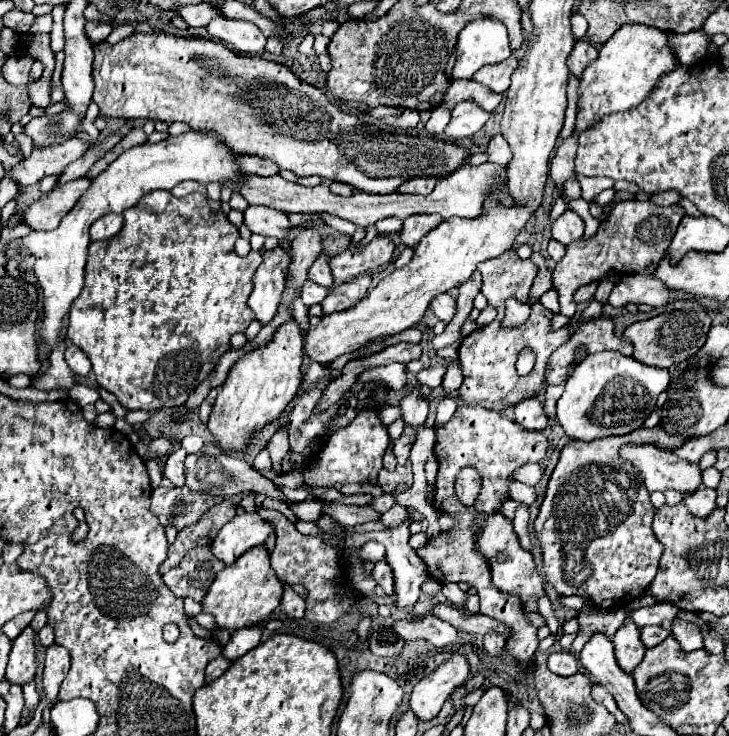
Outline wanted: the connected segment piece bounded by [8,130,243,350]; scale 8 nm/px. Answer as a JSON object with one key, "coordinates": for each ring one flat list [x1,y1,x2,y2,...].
{"coordinates":[[191,130,177,138,161,140,151,146,149,144,135,146,123,152,113,164,107,166,105,172,101,172,93,180,89,190,79,198,79,202,73,206,73,210,61,220,61,224,55,230,49,232,37,230,31,232,27,238,10,242,9,247,25,246,35,256,35,276,43,290,43,312,37,320,37,336,43,340,43,346,47,350,53,350,55,346,65,342,65,338,61,336,63,322,69,316,71,304,83,290,87,246,91,242,89,226,97,218,109,212,123,214,127,208,135,206,139,198,143,198,147,192,159,188,171,190,175,184,185,180,197,180,201,184,233,180,243,174,233,160,235,154,227,146,217,142,213,134,201,134,197,130]]}

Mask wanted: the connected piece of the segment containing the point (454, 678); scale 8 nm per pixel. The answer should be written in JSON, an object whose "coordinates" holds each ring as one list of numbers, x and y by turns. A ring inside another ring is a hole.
{"coordinates":[[455,652,451,658,441,662,431,674,417,682,411,692,409,706,419,720,431,720,439,714,445,700,451,692,467,682,469,678,469,660,465,654]]}

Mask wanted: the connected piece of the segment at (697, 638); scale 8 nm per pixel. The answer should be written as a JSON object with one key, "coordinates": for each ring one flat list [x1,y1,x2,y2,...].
{"coordinates":[[673,620,673,636,685,652,693,652,693,650,703,648,703,636,701,636,699,628,691,622]]}

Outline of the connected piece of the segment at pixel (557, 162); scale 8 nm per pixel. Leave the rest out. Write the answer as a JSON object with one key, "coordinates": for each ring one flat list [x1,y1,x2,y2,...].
{"coordinates":[[571,136,571,138,563,140,563,144,555,152,555,158,551,162,551,180,559,188,569,180,577,180,577,172,573,166,575,150,577,150,577,138]]}

